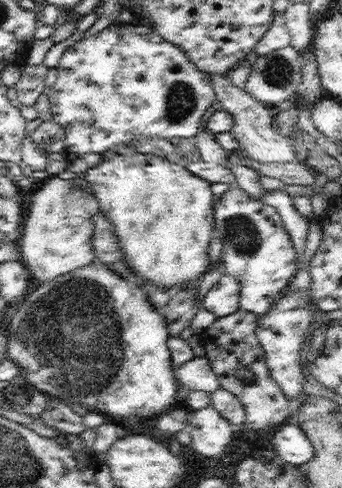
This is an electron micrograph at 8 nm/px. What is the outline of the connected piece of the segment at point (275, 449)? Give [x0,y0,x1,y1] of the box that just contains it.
[271,425,314,467]

